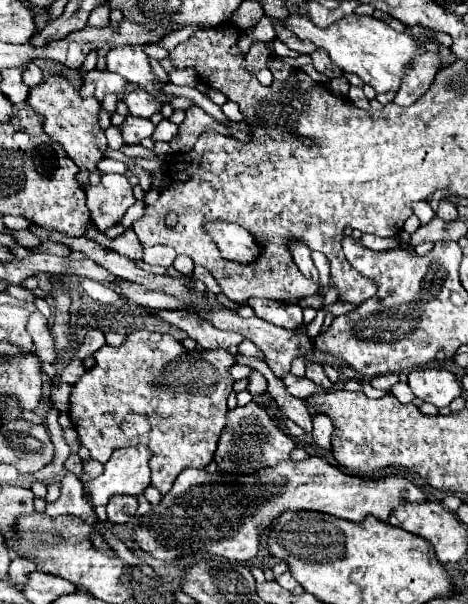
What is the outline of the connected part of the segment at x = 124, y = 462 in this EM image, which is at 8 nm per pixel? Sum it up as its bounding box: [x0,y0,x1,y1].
[80,446,150,508]

